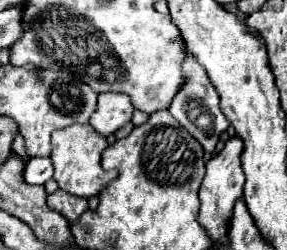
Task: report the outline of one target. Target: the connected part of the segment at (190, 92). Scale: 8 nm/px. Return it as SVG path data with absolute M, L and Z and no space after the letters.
M185 48L185 64L181 64L181 72L185 72L185 88L181 88L181 92L173 98L173 104L167 110L195 140L199 140L199 144L205 148L205 152L213 152L221 132L225 132L229 128L229 122L219 108L219 94L213 88L213 84L209 82L205 68L191 56L191 52L187 48Z

